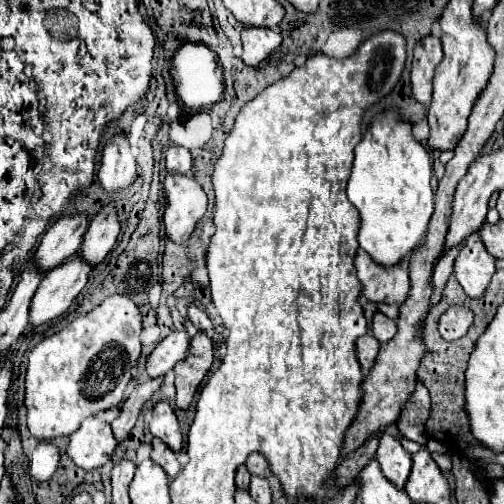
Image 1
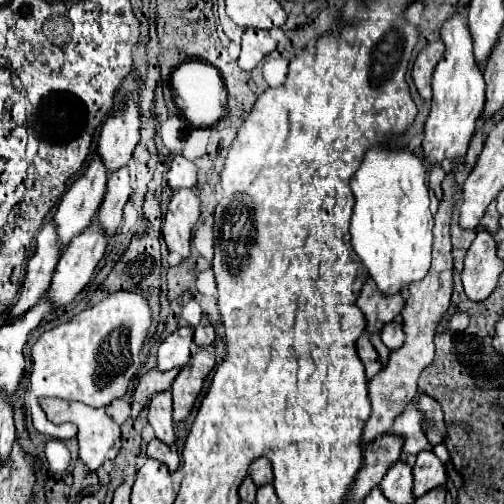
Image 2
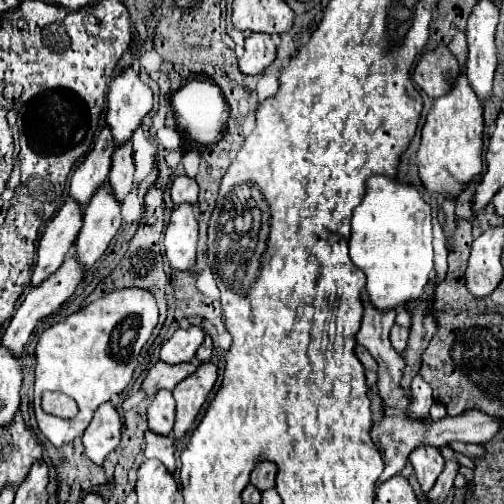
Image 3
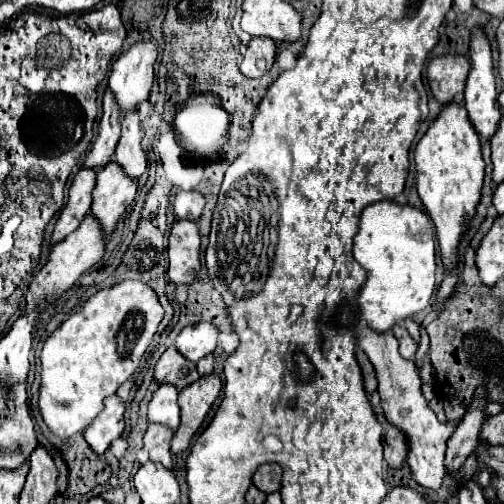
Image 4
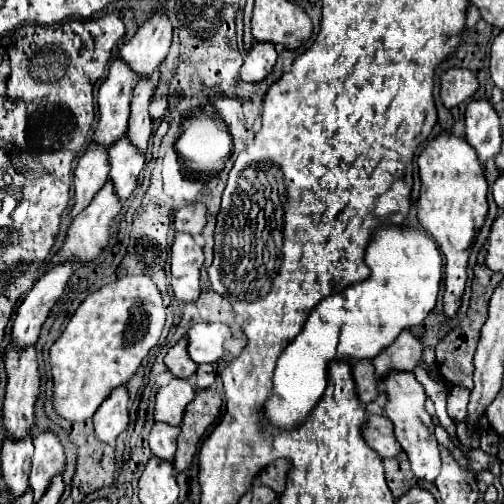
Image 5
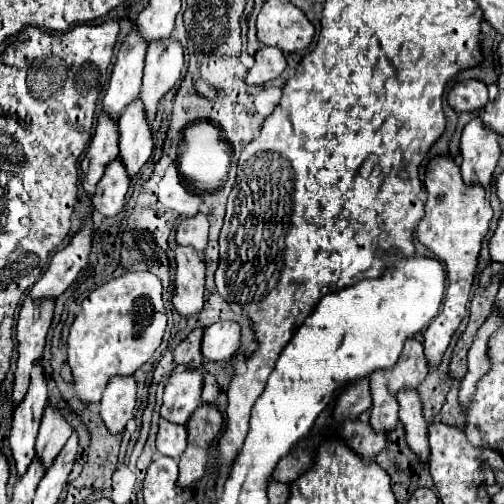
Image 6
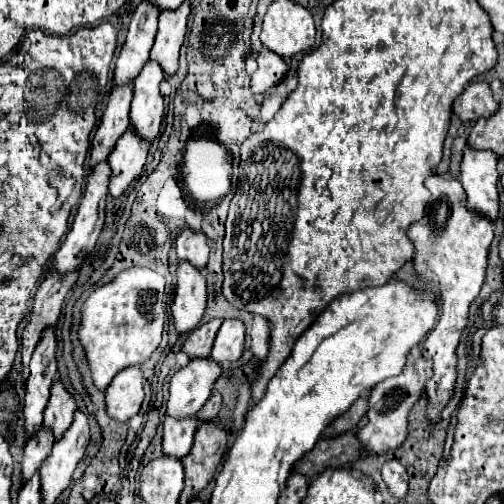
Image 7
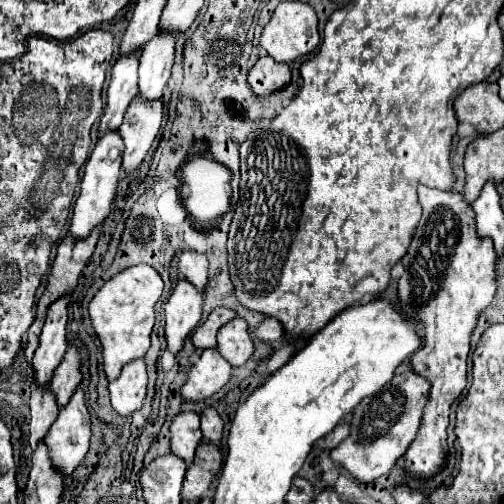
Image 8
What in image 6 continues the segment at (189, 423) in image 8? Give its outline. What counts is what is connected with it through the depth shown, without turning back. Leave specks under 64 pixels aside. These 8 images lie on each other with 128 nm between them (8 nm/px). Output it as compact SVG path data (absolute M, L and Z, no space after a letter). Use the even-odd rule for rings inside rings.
M160 418L158 436L156 436L156 448L164 456L178 458L186 448L186 436L188 436L188 432L186 432L184 426L172 424L172 422Z

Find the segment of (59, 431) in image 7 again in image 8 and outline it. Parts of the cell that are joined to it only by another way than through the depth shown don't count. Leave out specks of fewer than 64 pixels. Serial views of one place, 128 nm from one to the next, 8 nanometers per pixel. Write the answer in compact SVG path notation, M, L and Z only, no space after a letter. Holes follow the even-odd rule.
M70 348L66 352L64 360L60 362L60 366L56 368L54 378L50 382L50 390L56 396L58 408L64 408L70 402L70 398L76 392L80 380L82 380L82 374L80 374L80 356L78 356L76 348Z

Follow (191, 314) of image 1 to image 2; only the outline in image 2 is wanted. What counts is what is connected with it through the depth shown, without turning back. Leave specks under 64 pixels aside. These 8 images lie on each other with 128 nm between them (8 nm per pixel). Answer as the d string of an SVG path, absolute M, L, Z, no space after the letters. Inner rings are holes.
M202 316L200 324L194 328L194 342L200 348L214 344L214 326L210 324L210 320L206 316Z

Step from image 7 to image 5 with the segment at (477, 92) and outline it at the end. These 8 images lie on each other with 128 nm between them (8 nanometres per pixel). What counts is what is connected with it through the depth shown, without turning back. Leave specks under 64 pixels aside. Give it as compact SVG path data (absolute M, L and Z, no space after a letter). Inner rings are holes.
M450 68L440 74L440 100L446 108L472 98L478 90L478 80L474 72L466 68Z

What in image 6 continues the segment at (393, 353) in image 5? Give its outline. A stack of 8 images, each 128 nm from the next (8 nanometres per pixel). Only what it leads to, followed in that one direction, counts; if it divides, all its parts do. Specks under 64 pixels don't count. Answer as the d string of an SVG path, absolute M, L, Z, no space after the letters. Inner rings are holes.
M408 338L404 342L404 350L398 358L398 362L392 368L386 370L376 370L370 376L370 392L372 392L372 416L370 416L370 424L384 432L394 430L394 426L398 424L398 402L396 402L396 392L400 388L416 388L428 374L428 360L424 354L424 346L422 342L418 342L416 338Z

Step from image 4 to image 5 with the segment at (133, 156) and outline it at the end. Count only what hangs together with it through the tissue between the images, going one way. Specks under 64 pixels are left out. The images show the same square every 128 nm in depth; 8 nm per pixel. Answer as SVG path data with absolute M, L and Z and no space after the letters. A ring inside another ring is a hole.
M138 80L136 88L134 88L134 96L130 100L130 120L128 120L128 140L130 144L146 154L148 148L148 140L152 136L152 120L148 116L148 104L152 100L154 94L154 86L152 80Z

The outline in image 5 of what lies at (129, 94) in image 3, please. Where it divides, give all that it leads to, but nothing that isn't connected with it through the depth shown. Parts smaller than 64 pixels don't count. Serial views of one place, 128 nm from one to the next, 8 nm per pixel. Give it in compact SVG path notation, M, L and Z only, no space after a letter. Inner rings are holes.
M164 12L154 14L118 52L118 58L136 74L150 76L166 58L172 42L172 24Z

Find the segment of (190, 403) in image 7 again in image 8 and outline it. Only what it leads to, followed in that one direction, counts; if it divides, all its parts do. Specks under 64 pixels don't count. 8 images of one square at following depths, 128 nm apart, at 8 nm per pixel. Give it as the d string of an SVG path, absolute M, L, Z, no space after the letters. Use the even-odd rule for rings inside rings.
M208 348L200 354L200 360L188 370L188 378L180 388L182 402L200 402L216 394L230 380L232 366L216 352Z

